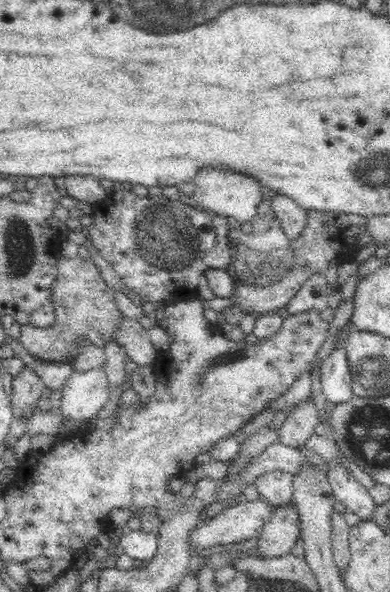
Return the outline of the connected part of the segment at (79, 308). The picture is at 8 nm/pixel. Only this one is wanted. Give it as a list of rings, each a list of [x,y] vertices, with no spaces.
[[[58,255],[56,260],[57,277],[53,281],[55,324],[49,328],[23,325],[20,328],[19,343],[36,359],[61,363],[72,357],[75,359],[83,341],[90,341],[96,347],[105,349],[106,343],[113,341],[111,337],[121,327],[125,316],[115,303],[114,289],[105,284],[93,260],[62,255]]]

